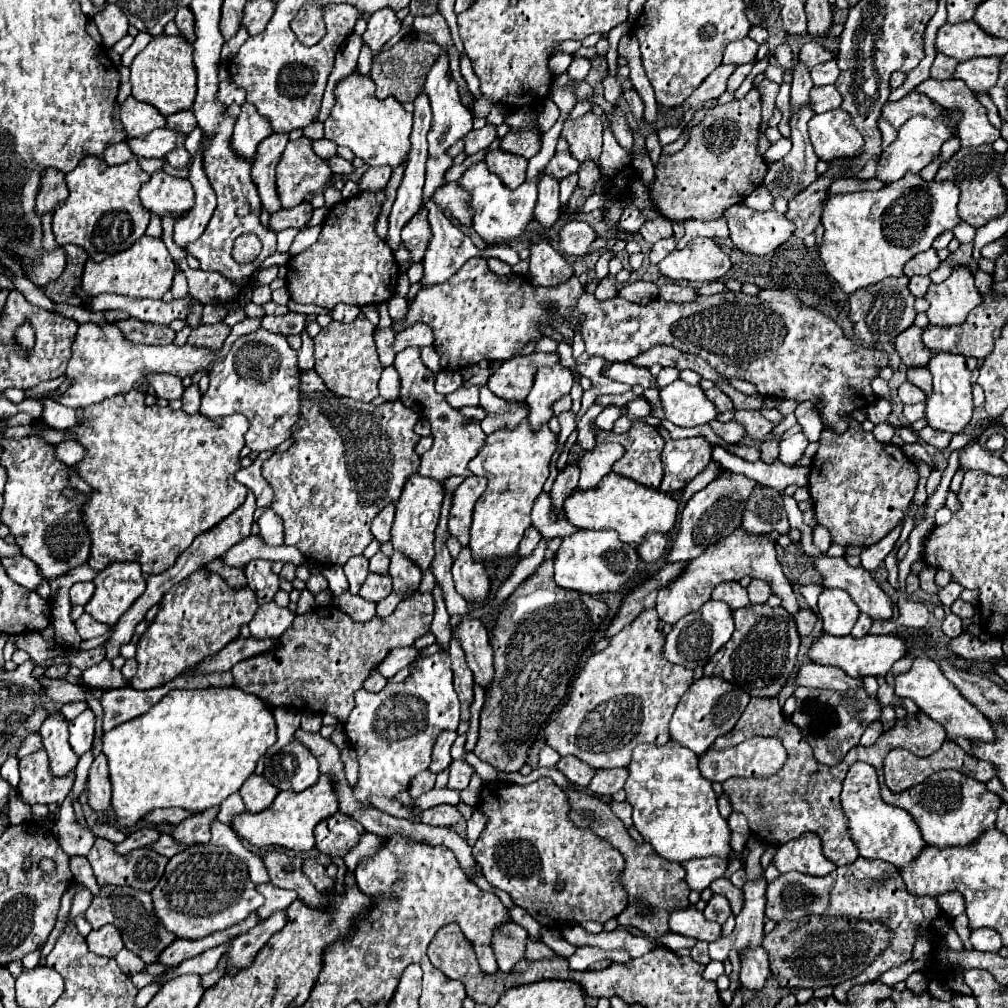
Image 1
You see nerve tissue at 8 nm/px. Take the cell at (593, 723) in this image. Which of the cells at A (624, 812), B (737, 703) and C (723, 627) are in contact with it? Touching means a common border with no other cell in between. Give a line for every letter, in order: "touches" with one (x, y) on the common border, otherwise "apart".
A: apart
B: touches (675, 708)
C: touches (672, 661)

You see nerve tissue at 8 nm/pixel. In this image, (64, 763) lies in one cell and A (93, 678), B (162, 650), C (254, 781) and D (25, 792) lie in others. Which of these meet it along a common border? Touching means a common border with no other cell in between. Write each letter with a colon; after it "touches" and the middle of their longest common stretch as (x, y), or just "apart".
A: apart
B: apart
C: apart
D: touches (51, 767)

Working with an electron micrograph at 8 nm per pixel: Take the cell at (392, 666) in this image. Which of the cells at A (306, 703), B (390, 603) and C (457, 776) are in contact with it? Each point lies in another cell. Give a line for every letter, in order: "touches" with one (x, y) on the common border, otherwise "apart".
A: touches (394, 649)
B: apart
C: apart

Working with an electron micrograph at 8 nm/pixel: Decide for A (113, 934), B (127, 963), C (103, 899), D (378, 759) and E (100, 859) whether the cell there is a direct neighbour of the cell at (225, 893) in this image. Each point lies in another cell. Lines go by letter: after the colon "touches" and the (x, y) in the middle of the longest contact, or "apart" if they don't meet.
A: apart
B: apart
C: touches (158, 919)
D: apart
E: touches (161, 876)

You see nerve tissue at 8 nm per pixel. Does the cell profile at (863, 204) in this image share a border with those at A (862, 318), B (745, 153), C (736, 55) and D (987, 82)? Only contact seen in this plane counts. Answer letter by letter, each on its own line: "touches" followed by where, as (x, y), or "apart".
A: touches (876, 283)
B: apart
C: apart
D: apart

